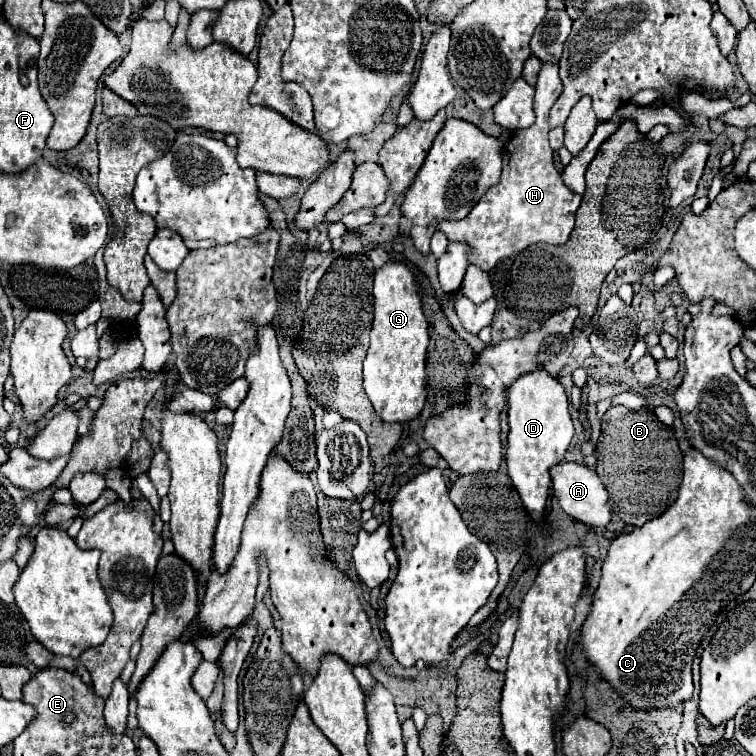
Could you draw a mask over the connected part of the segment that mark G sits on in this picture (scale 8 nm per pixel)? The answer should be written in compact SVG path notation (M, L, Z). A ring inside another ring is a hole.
M386 262L374 274L374 322L370 330L370 348L364 358L364 390L378 416L384 422L406 422L420 414L426 402L426 348L430 342L428 322L422 310L416 276L404 262Z

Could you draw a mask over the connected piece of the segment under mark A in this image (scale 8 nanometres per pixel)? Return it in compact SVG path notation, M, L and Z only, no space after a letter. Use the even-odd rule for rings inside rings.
M560 462L556 466L550 468L552 474L552 490L554 496L558 498L560 508L572 516L574 520L580 520L588 526L606 526L610 522L610 506L608 506L608 492L602 484L602 480L598 478L598 474L584 466L584 464L576 464L576 462Z

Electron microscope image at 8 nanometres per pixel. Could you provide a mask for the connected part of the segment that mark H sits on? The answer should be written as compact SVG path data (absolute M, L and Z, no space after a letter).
M542 64L534 96L536 122L530 128L518 130L506 144L500 182L480 198L466 218L440 220L438 224L438 230L442 230L450 242L470 244L470 262L482 270L492 270L500 260L536 242L564 244L574 228L574 216L582 196L564 186L560 172L554 168L552 148L548 144L548 110L560 94L562 80L558 76L558 64Z

